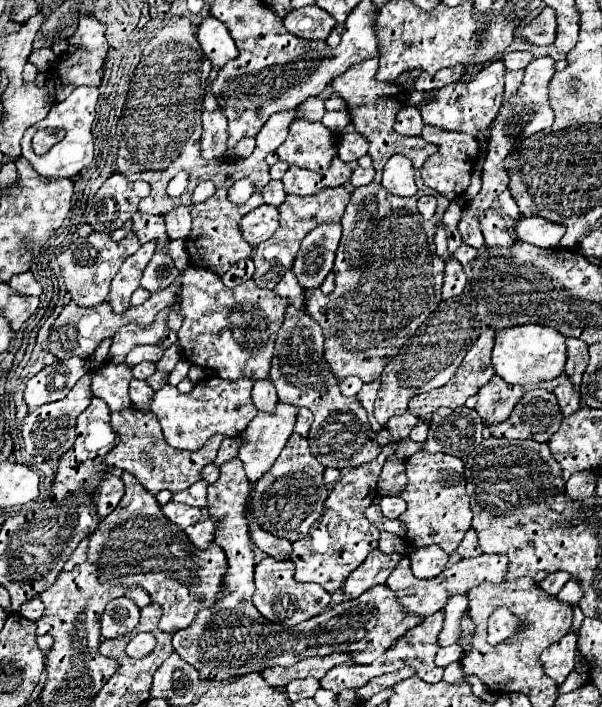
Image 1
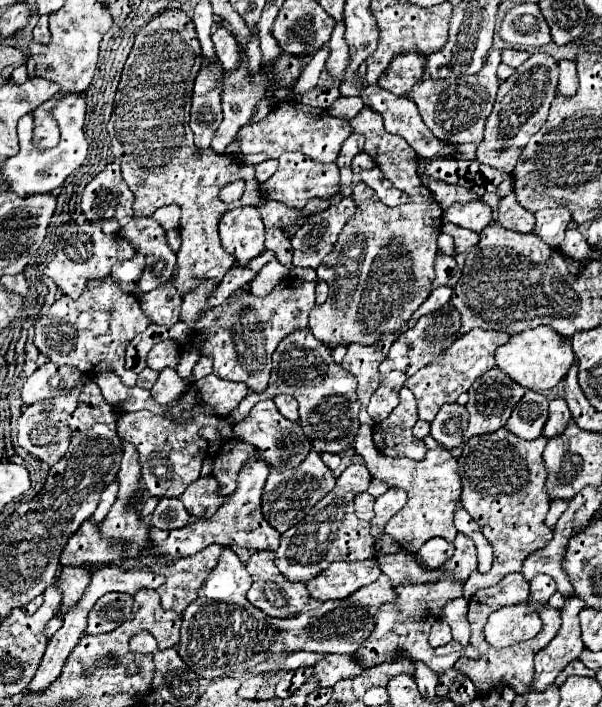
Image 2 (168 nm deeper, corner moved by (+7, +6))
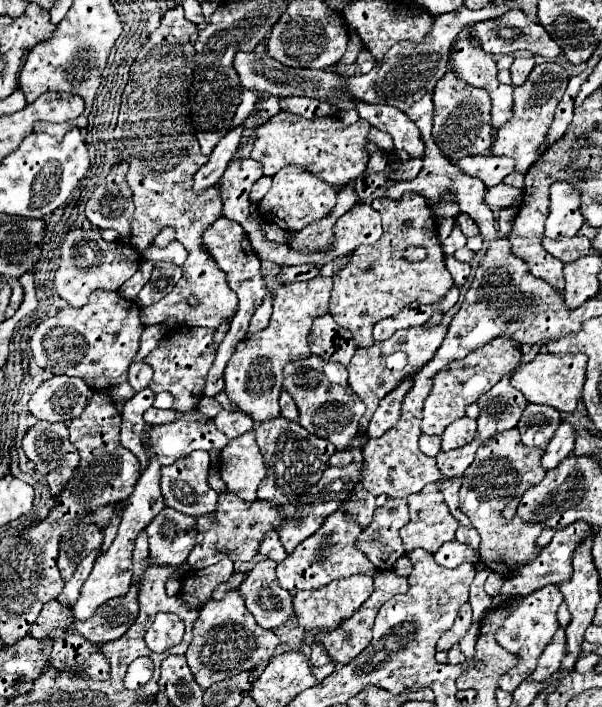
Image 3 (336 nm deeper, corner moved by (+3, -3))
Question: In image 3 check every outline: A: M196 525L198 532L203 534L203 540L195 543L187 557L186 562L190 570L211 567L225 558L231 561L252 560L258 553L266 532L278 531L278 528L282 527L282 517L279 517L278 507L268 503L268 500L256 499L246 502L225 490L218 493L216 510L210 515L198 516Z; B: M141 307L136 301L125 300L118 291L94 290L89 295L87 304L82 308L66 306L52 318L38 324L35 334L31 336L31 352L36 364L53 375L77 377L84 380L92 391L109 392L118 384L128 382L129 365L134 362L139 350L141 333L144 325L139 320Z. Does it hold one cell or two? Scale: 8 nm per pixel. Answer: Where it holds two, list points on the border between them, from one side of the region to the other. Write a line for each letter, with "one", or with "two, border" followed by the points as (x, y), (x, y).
A: one
B: one

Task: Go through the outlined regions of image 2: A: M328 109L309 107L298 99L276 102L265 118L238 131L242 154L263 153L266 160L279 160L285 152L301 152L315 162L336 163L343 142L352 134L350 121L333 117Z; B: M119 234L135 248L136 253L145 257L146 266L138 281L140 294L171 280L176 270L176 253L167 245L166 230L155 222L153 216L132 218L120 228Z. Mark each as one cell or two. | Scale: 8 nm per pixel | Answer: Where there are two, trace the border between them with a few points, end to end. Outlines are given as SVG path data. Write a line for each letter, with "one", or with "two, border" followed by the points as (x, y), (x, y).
A: one
B: one

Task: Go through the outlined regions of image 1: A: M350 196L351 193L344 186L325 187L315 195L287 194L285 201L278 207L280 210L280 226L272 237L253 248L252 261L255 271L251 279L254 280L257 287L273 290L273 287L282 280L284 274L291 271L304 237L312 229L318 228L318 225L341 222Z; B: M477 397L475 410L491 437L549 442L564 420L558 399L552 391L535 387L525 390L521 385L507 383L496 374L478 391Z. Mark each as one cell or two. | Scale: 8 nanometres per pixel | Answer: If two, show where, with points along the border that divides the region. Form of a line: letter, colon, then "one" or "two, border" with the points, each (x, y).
A: one
B: two, border (525, 390), (504, 420), (491, 422), (486, 425)

